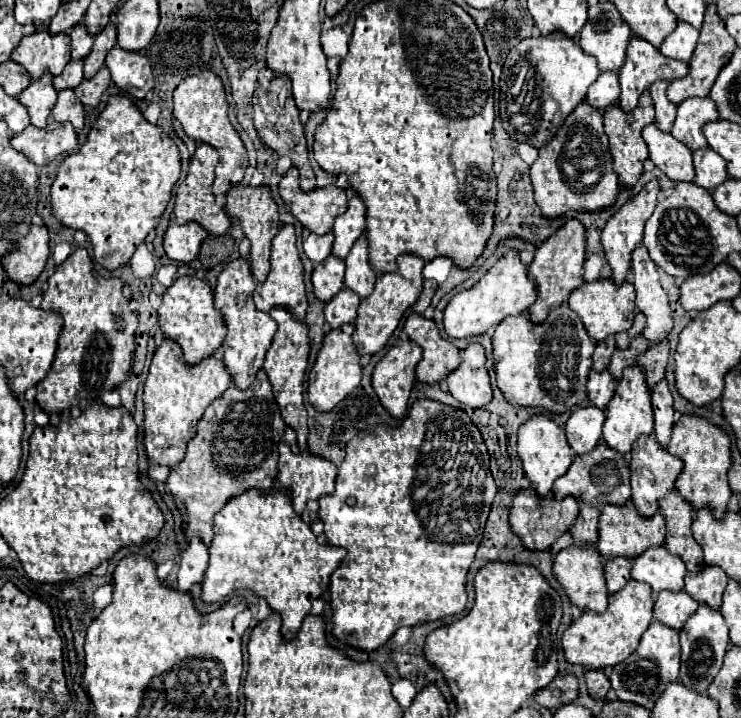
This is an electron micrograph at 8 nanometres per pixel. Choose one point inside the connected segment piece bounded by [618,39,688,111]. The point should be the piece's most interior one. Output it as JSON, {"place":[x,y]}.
{"place":[644,65]}

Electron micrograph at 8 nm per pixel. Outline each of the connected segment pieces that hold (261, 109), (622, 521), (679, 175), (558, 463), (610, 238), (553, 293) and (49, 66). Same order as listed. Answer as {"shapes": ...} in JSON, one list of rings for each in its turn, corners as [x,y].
{"shapes":[[[[274,77],[272,83],[270,83],[270,91],[264,91],[262,87],[258,87],[254,91],[254,97],[252,97],[252,109],[254,109],[252,121],[254,121],[254,129],[258,131],[260,141],[268,149],[276,151],[278,155],[290,157],[292,165],[300,171],[300,187],[302,187],[302,191],[312,191],[316,187],[316,177],[314,177],[314,171],[310,167],[310,161],[308,161],[304,127],[300,123],[298,109],[296,109],[296,103],[292,99],[292,93],[290,93],[288,79]]],[[[632,505],[604,507],[598,521],[598,533],[600,533],[598,551],[604,559],[614,559],[614,557],[634,559],[642,555],[648,547],[662,545],[666,537],[666,527],[664,527],[664,519],[660,519],[660,513],[656,513],[652,519],[640,519],[640,515],[636,515],[636,509]]],[[[654,123],[644,127],[642,137],[650,149],[652,163],[664,171],[674,183],[680,181],[694,181],[694,165],[692,165],[692,151],[682,143],[676,143],[670,133],[662,133]]],[[[534,415],[528,423],[524,423],[518,431],[518,457],[524,467],[524,475],[530,479],[532,489],[540,499],[546,499],[552,493],[552,483],[562,477],[570,463],[574,461],[572,449],[568,447],[564,427],[558,427],[546,415]]],[[[650,181],[648,185],[644,185],[644,189],[630,199],[618,213],[614,213],[614,217],[606,223],[604,231],[602,231],[602,247],[604,247],[604,255],[612,267],[612,281],[620,287],[622,283],[628,281],[628,273],[632,269],[632,251],[642,243],[642,231],[644,231],[644,223],[648,221],[648,217],[654,213],[656,203],[658,203],[658,181]]],[[[570,219],[562,229],[558,229],[550,239],[546,239],[538,249],[532,265],[528,267],[528,275],[536,279],[536,291],[538,297],[534,305],[528,309],[532,323],[544,323],[550,309],[560,307],[564,301],[568,301],[570,293],[584,283],[584,259],[586,259],[586,233],[580,221]]],[[[48,31],[26,35],[12,53],[12,61],[20,63],[32,79],[38,79],[44,71],[60,75],[70,61],[68,35],[50,35]]]]}

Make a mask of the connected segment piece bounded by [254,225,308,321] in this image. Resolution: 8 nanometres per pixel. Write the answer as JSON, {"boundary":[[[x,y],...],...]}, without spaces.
{"boundary":[[[284,225],[280,227],[278,235],[272,241],[272,253],[270,253],[270,273],[268,279],[264,283],[258,283],[256,291],[254,291],[254,303],[256,309],[268,313],[274,307],[284,307],[288,311],[292,311],[296,321],[304,321],[306,315],[306,293],[304,293],[304,271],[302,271],[302,261],[296,249],[296,235],[294,235],[294,227],[292,225]]]}

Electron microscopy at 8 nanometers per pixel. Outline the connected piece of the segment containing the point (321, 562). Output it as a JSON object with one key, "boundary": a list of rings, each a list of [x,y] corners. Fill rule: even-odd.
{"boundary":[[[250,489],[238,497],[232,497],[214,517],[214,541],[210,545],[210,563],[202,581],[202,593],[200,599],[210,603],[220,603],[226,595],[232,595],[234,591],[252,591],[254,595],[262,597],[268,607],[280,615],[282,619],[282,637],[284,641],[292,641],[304,621],[304,617],[312,609],[312,601],[318,599],[330,583],[330,575],[344,559],[346,551],[342,547],[328,547],[320,545],[310,529],[308,523],[304,523],[292,509],[290,497],[280,491],[260,493],[256,489]]]}

